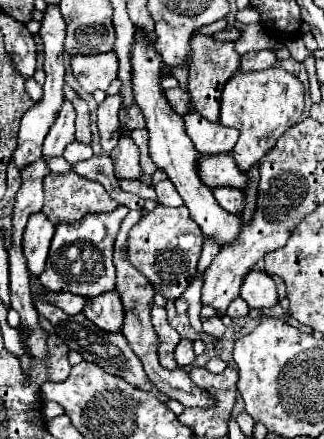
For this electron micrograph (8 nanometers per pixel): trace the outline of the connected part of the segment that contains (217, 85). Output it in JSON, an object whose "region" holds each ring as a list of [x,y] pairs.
{"region":[[[197,34],[191,38],[193,62],[189,68],[189,94],[195,104],[195,110],[211,122],[219,120],[219,94],[227,84],[227,78],[239,70],[239,54],[231,42],[217,42],[213,36]]]}

